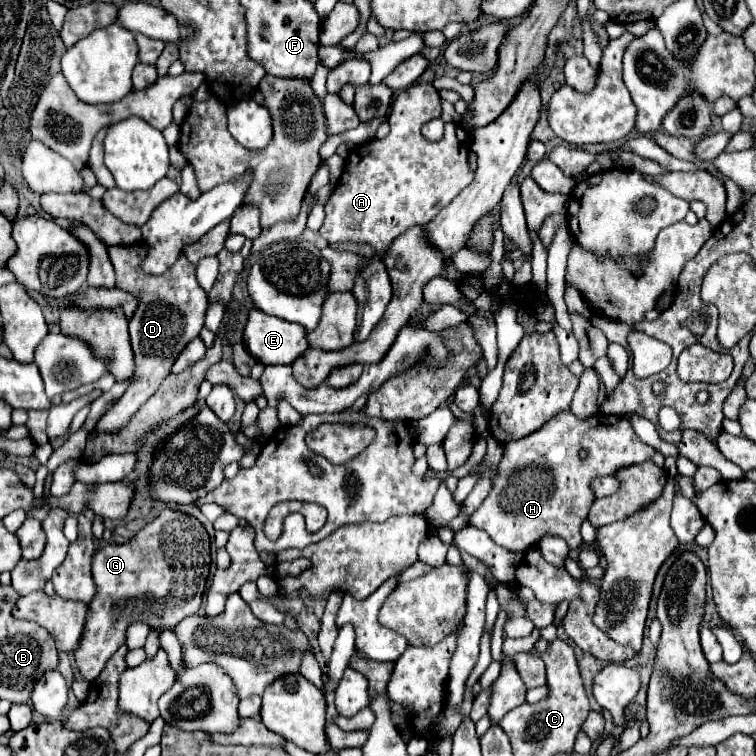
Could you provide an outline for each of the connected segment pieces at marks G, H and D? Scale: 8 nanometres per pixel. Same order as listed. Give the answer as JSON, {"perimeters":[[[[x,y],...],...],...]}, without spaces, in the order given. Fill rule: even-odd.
{"perimeters":[[[[164,509],[152,523],[140,529],[130,541],[122,545],[104,545],[92,559],[92,575],[96,583],[96,595],[88,603],[88,623],[80,637],[80,647],[74,651],[76,665],[86,681],[94,681],[112,653],[126,641],[126,629],[132,623],[148,623],[152,631],[174,629],[184,617],[196,615],[206,591],[206,579],[210,575],[210,537],[200,521],[180,511]]],[[[562,411],[544,423],[540,431],[504,445],[492,491],[470,517],[470,525],[486,531],[508,551],[524,551],[534,545],[542,533],[554,533],[562,537],[570,549],[578,549],[582,545],[580,525],[588,517],[594,501],[590,481],[646,459],[664,467],[662,453],[640,441],[626,417],[598,413],[588,419],[576,419],[570,411]],[[580,449],[586,449],[586,459],[580,459]],[[488,509],[492,511],[494,523],[488,523]]],[[[140,241],[140,243],[142,245],[132,245],[132,247],[124,247],[124,245],[108,247],[110,259],[116,269],[116,287],[136,295],[136,299],[138,299],[138,307],[136,307],[132,319],[128,321],[132,351],[134,351],[134,359],[136,359],[134,377],[138,377],[138,381],[98,421],[96,433],[122,431],[122,427],[126,427],[126,423],[140,409],[140,405],[144,405],[148,401],[148,397],[166,379],[178,353],[194,337],[198,337],[204,327],[204,317],[206,317],[206,309],[208,309],[208,293],[196,281],[194,265],[188,263],[188,257],[182,253],[180,259],[172,265],[172,269],[168,269],[164,275],[144,275],[142,263],[148,255],[148,245],[144,241]]]]}

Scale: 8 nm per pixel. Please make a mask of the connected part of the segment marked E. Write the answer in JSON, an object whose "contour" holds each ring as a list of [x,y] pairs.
{"contour":[[[256,307],[248,313],[242,339],[246,351],[264,365],[290,365],[308,349],[304,327],[264,315]]]}

